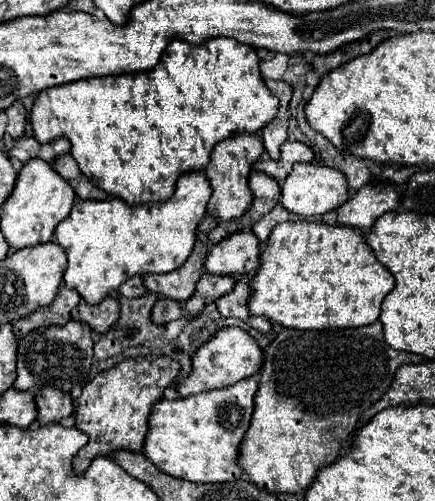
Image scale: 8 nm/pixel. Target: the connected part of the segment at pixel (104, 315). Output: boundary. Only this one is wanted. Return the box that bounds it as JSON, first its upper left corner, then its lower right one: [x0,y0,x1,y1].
[77,294,119,334]

